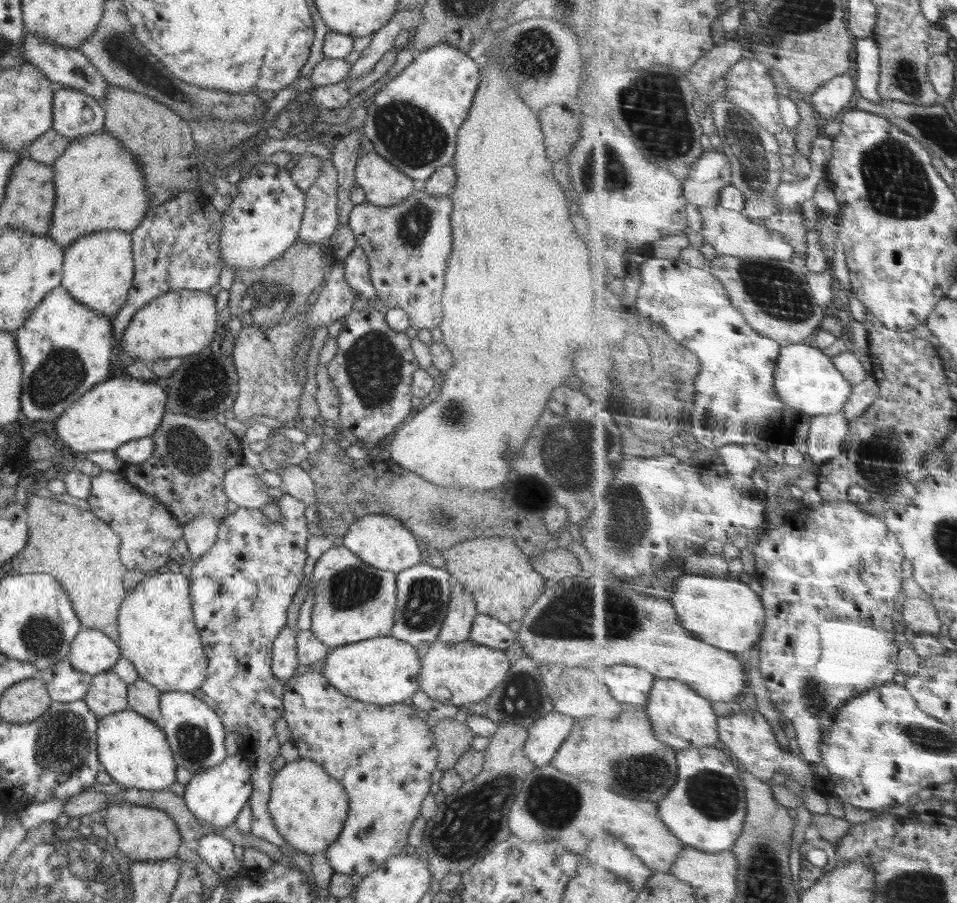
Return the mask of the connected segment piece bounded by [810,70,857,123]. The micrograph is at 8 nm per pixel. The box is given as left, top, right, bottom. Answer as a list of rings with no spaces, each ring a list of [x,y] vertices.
[[[854,70],[835,78],[824,85],[810,98],[817,114],[826,123],[839,121],[849,110],[848,104],[856,94],[856,74]]]

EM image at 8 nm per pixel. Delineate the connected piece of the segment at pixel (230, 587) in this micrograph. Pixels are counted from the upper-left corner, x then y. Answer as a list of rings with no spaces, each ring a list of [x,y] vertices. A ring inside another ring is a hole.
[[[286,493],[278,495],[276,506],[281,520],[271,520],[260,510],[239,507],[234,514],[221,520],[214,547],[194,561],[195,565],[188,577],[190,600],[195,627],[200,633],[203,653],[208,662],[207,677],[194,695],[216,711],[226,733],[238,732],[243,738],[240,752],[248,762],[253,786],[249,798],[252,808],[251,834],[278,847],[284,846],[299,852],[280,836],[268,808],[271,784],[276,773],[271,764],[279,755],[281,746],[276,738],[274,722],[284,714],[284,682],[279,681],[272,672],[271,652],[274,639],[286,626],[287,610],[293,602],[292,598],[300,590],[305,577],[303,568],[308,558],[307,540],[310,535],[306,527],[306,505]]]

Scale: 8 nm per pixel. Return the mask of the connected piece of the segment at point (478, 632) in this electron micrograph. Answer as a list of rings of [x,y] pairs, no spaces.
[[[479,613],[472,623],[469,636],[472,642],[504,651],[516,641],[516,638],[517,632],[512,631],[507,624]]]

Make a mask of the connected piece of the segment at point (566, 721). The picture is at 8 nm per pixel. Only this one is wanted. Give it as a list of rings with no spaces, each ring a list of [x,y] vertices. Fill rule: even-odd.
[[[558,713],[546,714],[527,728],[527,739],[524,744],[524,756],[528,757],[536,767],[548,765],[556,756],[564,739],[572,730],[574,719]]]

